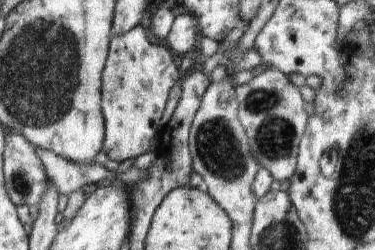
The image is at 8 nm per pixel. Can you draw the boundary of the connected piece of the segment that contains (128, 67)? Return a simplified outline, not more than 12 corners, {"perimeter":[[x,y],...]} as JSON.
{"perimeter":[[141,25],[111,36],[102,150],[121,163],[162,145],[183,79]]}

